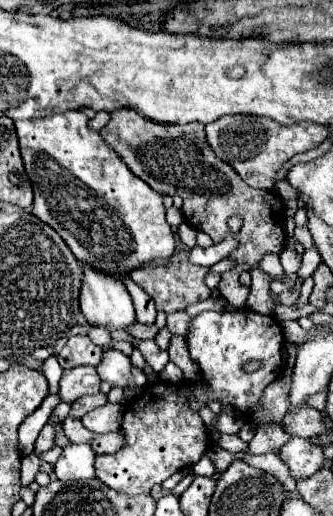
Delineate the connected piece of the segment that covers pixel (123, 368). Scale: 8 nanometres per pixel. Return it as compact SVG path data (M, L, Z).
M114 348L104 350L104 358L96 366L96 370L98 370L98 376L104 382L108 382L112 386L118 386L122 390L126 390L132 384L132 364L130 364L130 358L124 356L120 350L114 350Z

